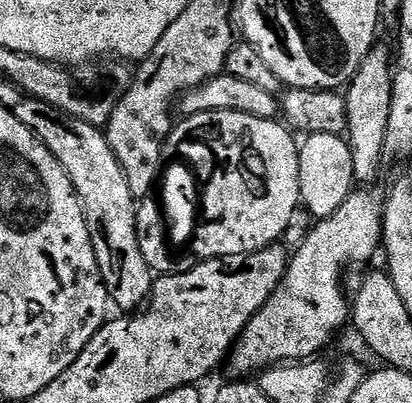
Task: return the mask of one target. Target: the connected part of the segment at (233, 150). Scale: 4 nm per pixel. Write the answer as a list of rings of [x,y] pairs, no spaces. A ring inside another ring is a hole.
[[[213,109],[177,120],[174,128],[176,128],[176,137],[192,137],[192,133],[196,133],[196,137],[204,137],[204,141],[208,141],[208,145],[212,145],[212,149],[220,153],[220,161],[224,161],[224,165],[220,165],[220,173],[216,173],[216,185],[212,185],[212,193],[208,193],[208,205],[212,205],[212,225],[208,225],[208,229],[200,229],[200,241],[196,241],[196,246],[191,252],[200,259],[229,257],[262,251],[268,245],[277,244],[281,240],[280,236],[287,231],[288,224],[291,223],[292,216],[296,213],[296,208],[299,210],[302,205],[300,200],[300,145],[298,141],[295,141],[296,137],[279,120],[267,121],[258,119],[254,115],[242,115],[238,111],[214,111]]]

